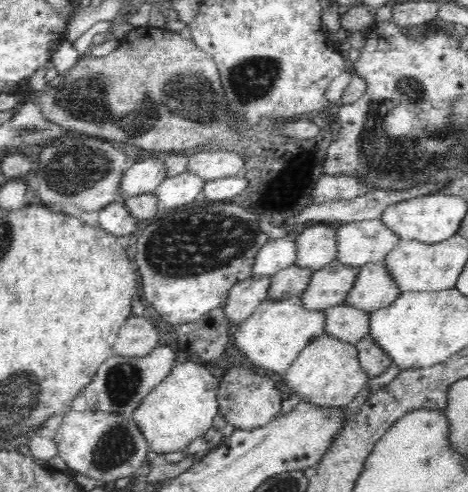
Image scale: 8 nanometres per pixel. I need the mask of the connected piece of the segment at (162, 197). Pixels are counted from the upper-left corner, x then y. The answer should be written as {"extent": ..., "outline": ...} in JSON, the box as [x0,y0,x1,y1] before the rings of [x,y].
{"extent":[156,172,205,212],"outline":[[[184,172],[183,174],[167,177],[158,188],[156,198],[162,212],[192,203],[203,193],[205,181],[200,176]]]}

